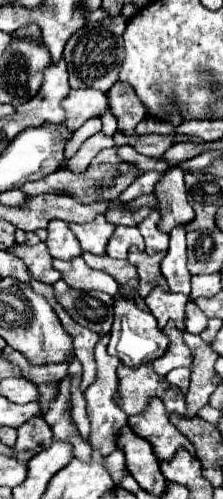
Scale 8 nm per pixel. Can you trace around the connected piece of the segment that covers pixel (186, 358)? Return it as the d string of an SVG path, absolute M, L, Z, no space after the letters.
M167 324L167 326L163 328L163 332L165 332L167 338L169 338L169 348L167 348L167 352L165 352L161 358L157 358L155 362L151 362L153 368L155 368L155 372L161 374L161 376L165 376L167 372L171 372L173 368L189 366L191 360L193 360L191 350L189 350L187 344L183 342L183 334L181 334L181 330L175 328L175 324Z

